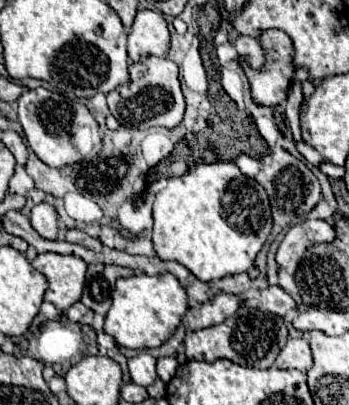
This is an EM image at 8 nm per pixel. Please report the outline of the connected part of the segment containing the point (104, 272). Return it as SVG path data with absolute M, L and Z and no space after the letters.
M89 264L81 302L87 308L91 308L95 314L107 314L109 304L111 304L111 294L115 288L115 280L121 276L133 276L133 270L121 268L121 266Z

